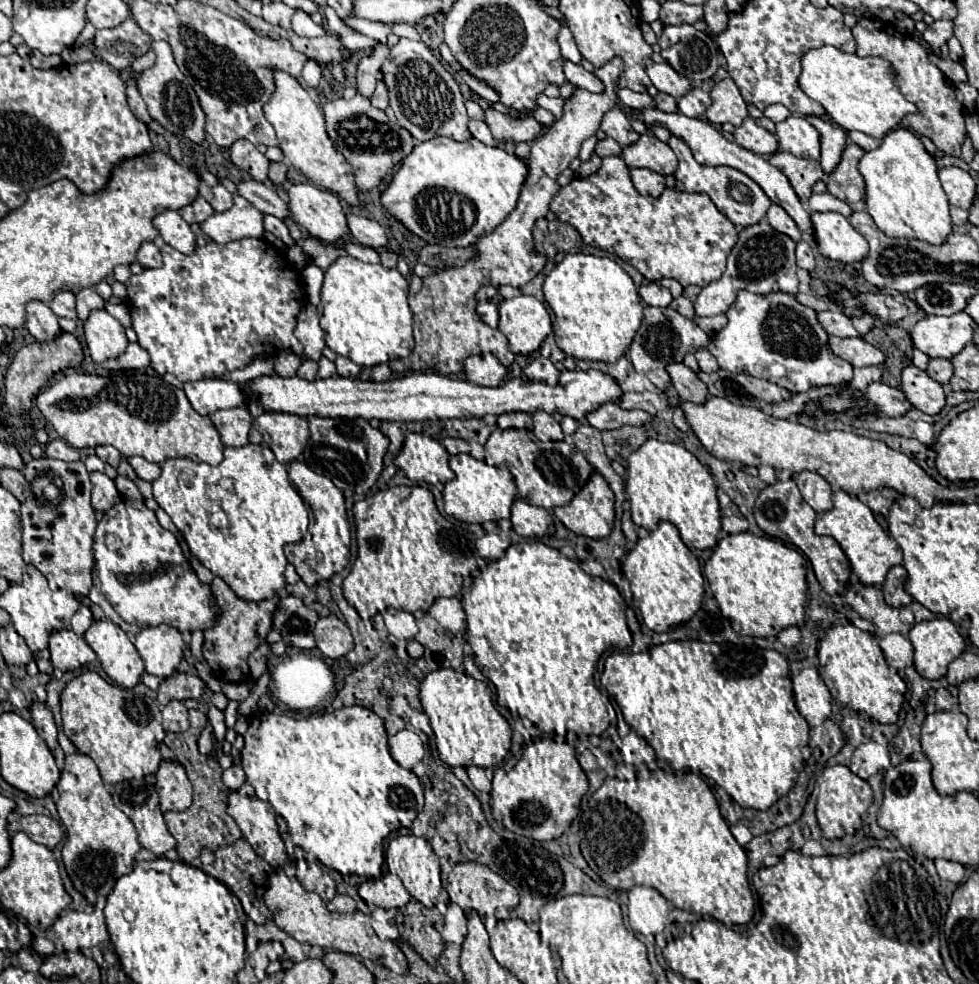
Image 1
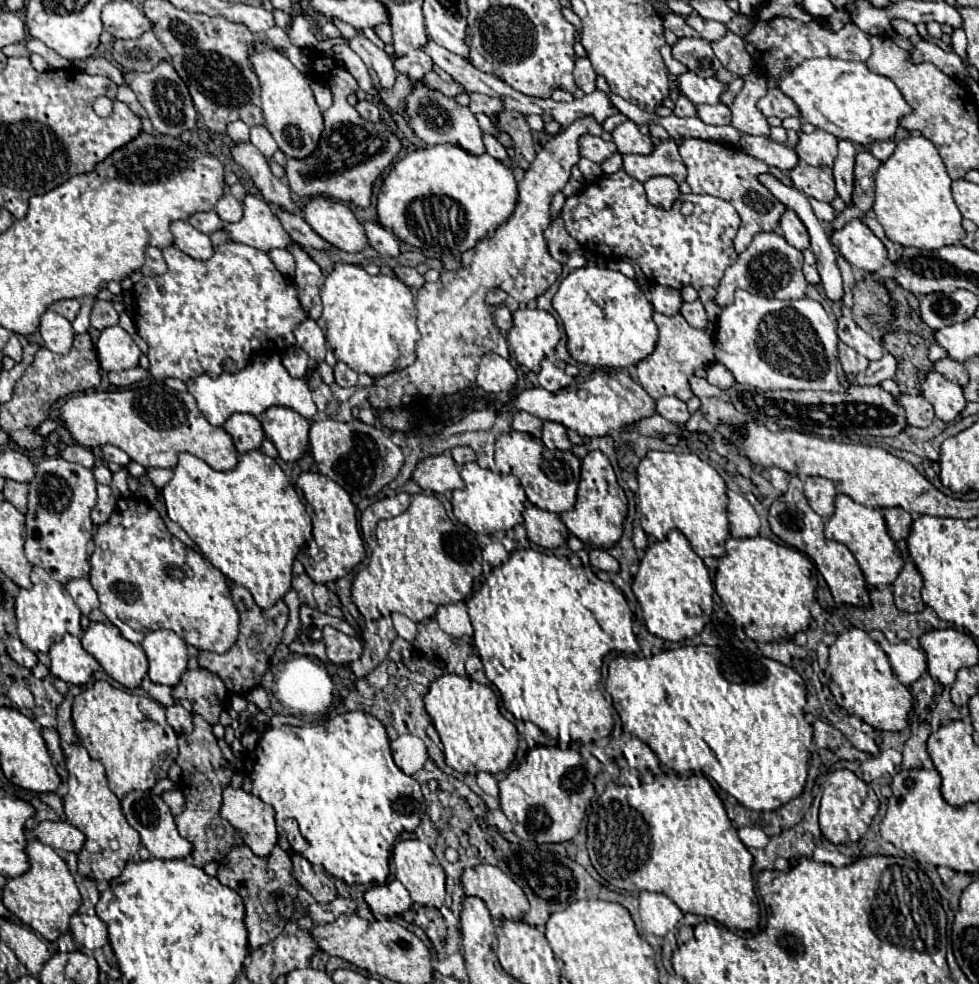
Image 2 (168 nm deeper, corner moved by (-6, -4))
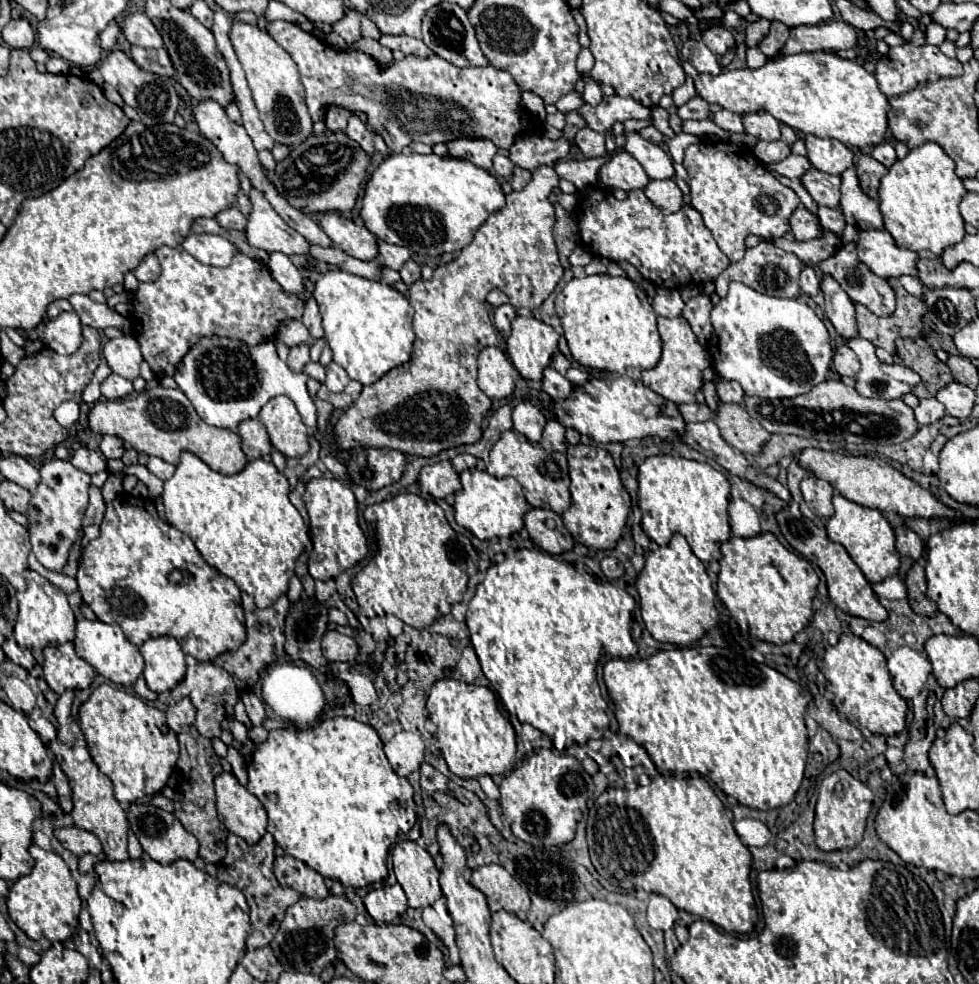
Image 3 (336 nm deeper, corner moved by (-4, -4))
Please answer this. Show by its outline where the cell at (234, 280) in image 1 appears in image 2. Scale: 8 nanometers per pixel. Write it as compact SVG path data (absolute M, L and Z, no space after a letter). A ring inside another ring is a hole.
M224 243L224 245L218 245L214 249L214 255L208 259L208 261L196 261L192 259L190 255L182 253L178 247L170 245L166 249L162 249L164 253L164 259L166 259L166 265L168 265L168 271L164 275L154 275L154 277L144 277L142 281L138 281L134 287L132 287L132 295L136 299L136 305L138 305L138 315L136 317L136 329L138 329L138 335L148 343L148 359L150 359L150 375L154 379L168 379L168 377L176 377L180 381L188 381L188 379L194 379L198 375L210 375L212 379L216 379L218 375L222 373L238 373L242 371L246 365L252 363L254 357L258 355L274 355L274 353L282 353L286 347L292 347L296 345L296 339L294 339L294 329L306 319L306 313L302 311L302 305L300 305L300 299L298 299L298 291L294 287L294 281L286 275L282 275L276 265L272 263L272 259L268 257L268 253L260 251L260 249L254 249L254 247L248 247L248 245L242 245L242 243Z

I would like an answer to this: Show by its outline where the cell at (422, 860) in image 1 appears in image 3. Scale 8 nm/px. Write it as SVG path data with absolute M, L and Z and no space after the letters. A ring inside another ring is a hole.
M400 841L392 849L392 863L410 907L428 907L442 897L438 869L426 849L414 841Z

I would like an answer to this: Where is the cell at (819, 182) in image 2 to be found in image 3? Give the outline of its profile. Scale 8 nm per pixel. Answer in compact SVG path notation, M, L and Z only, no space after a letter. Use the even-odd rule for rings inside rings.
M812 167L802 177L802 183L818 205L824 205L824 207L838 207L840 205L840 177L838 175L834 177L834 175L822 173Z

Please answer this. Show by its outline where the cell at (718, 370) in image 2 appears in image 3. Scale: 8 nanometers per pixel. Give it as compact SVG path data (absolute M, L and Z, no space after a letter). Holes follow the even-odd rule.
M716 377L716 385L718 385L718 397L724 403L744 403L744 391L736 381L720 381L720 377Z

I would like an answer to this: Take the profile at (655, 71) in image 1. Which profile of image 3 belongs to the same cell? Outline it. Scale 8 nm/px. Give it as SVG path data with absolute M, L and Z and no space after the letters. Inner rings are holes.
M812 51L812 53L796 53L796 55L784 55L778 59L768 59L758 69L736 69L726 71L720 75L700 75L696 81L696 91L702 99L708 103L718 103L720 107L746 115L746 113L758 113L766 111L780 123L804 133L804 135L816 135L816 137L832 137L842 141L850 147L868 147L878 145L884 139L886 127L888 127L888 99L880 93L876 77L868 73L862 65L850 59L842 59L836 53L826 51Z

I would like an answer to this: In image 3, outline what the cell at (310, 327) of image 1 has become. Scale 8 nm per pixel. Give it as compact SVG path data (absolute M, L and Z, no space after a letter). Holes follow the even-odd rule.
M286 319L286 321L282 321L278 325L278 331L276 331L274 339L280 341L280 343L284 343L286 347L296 347L300 343L312 345L312 337L310 337L308 329L298 319Z

